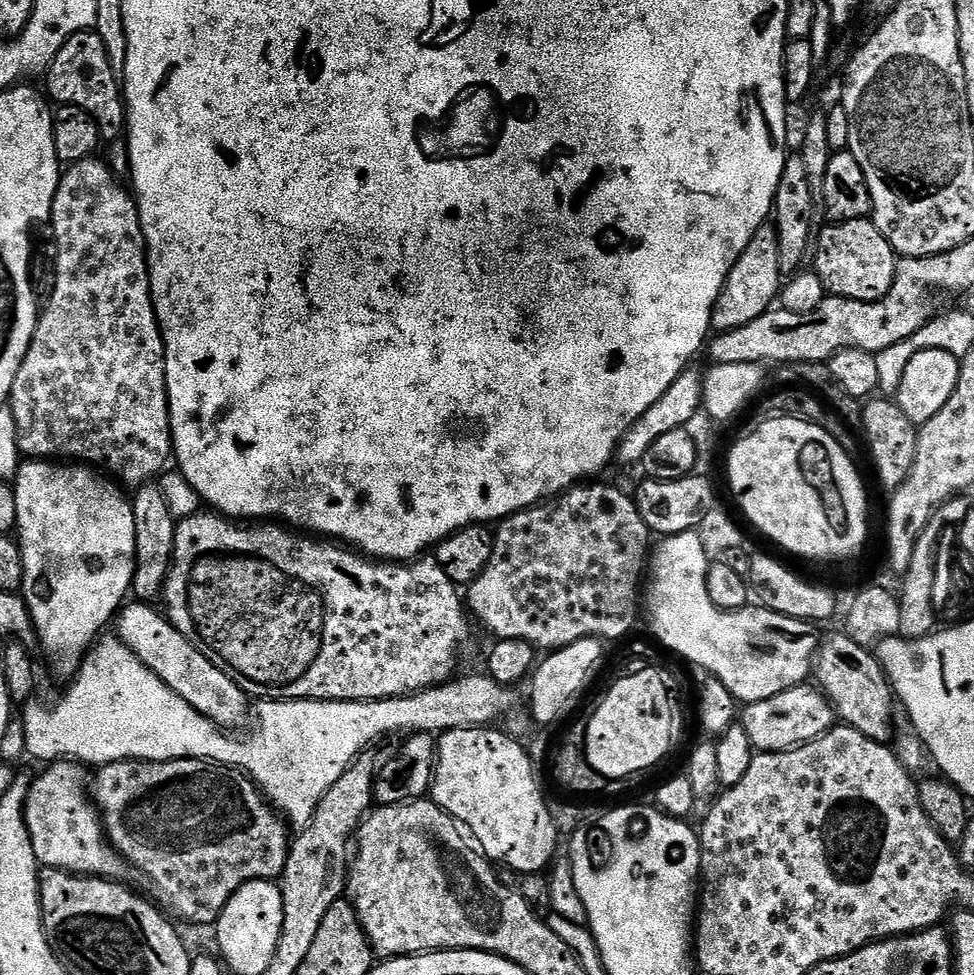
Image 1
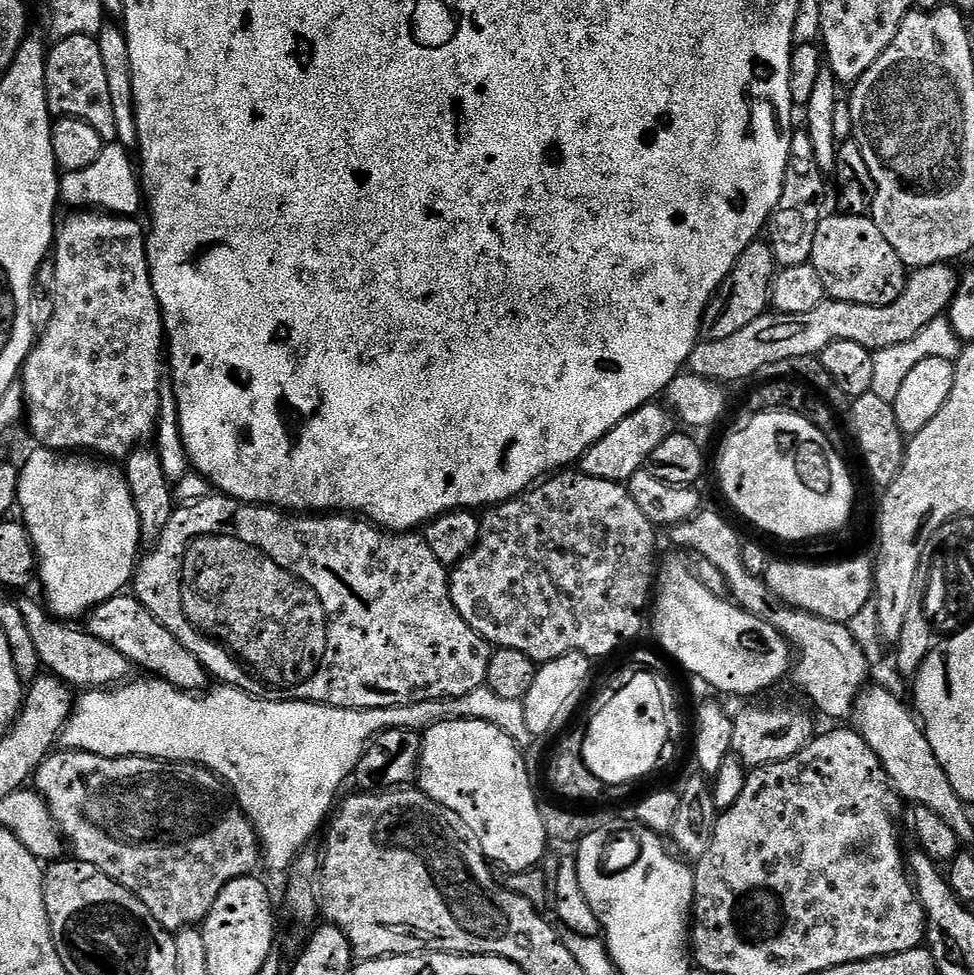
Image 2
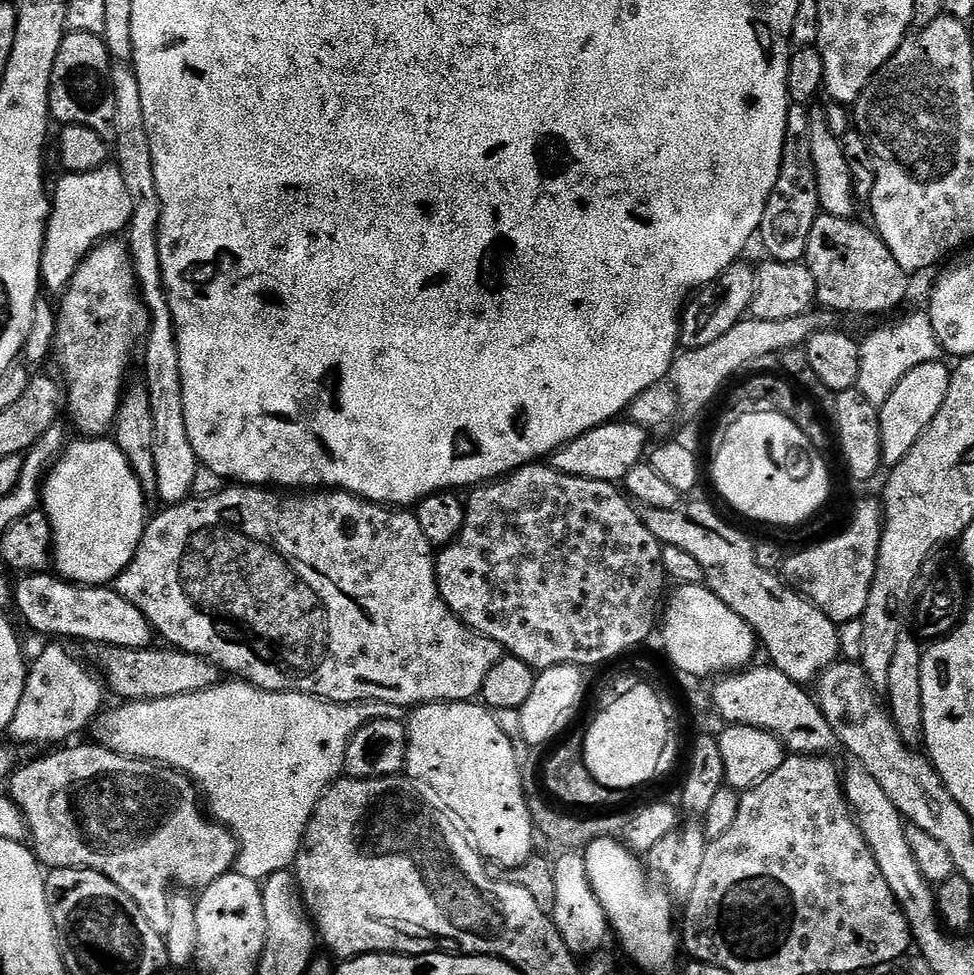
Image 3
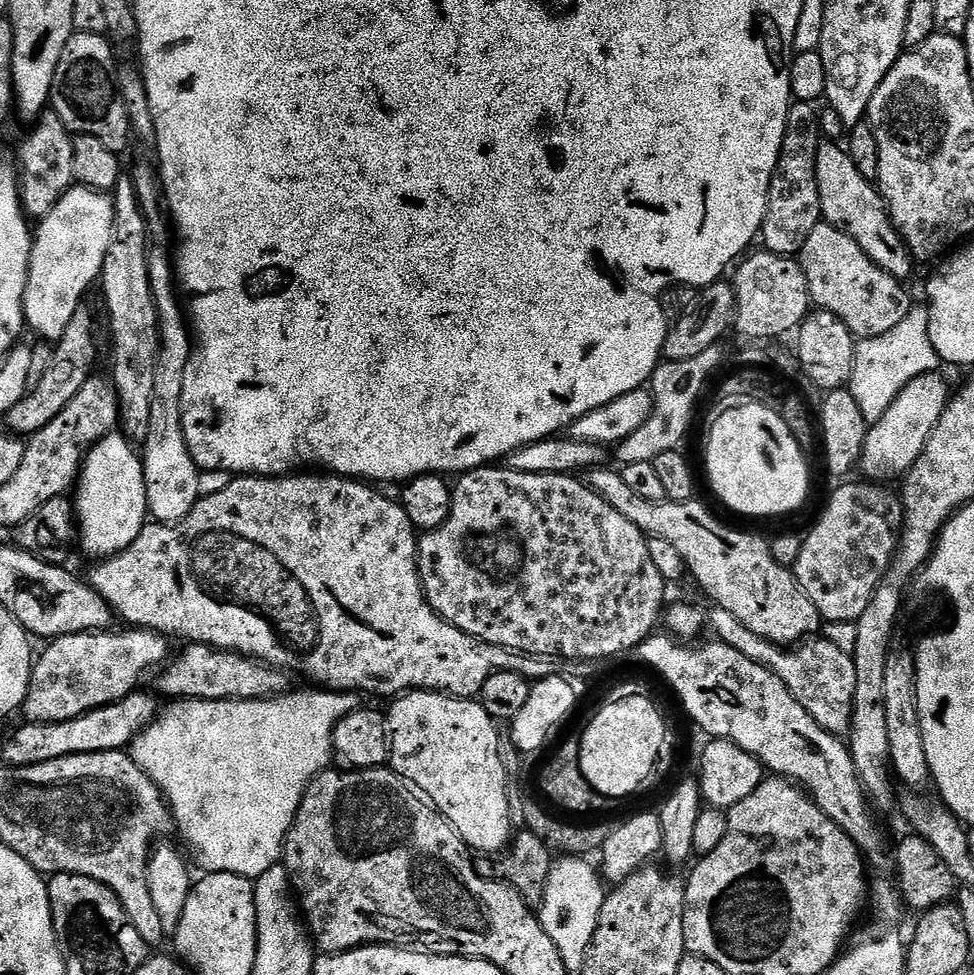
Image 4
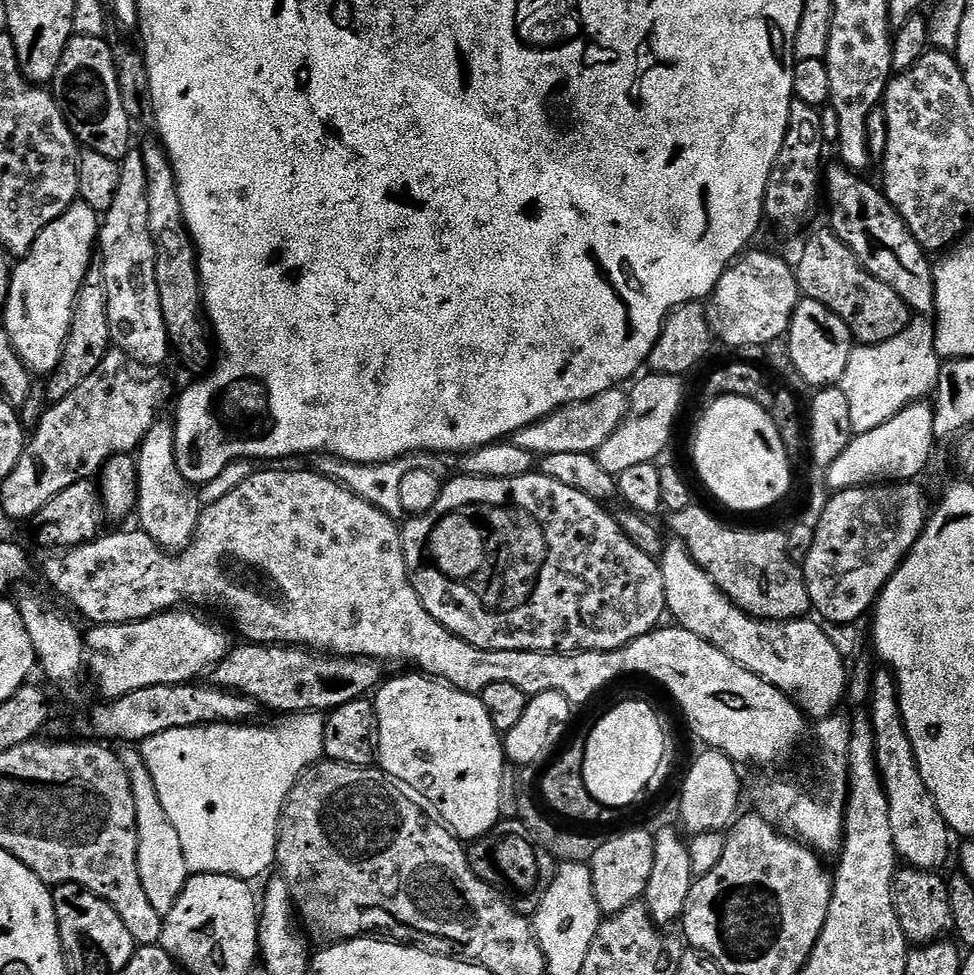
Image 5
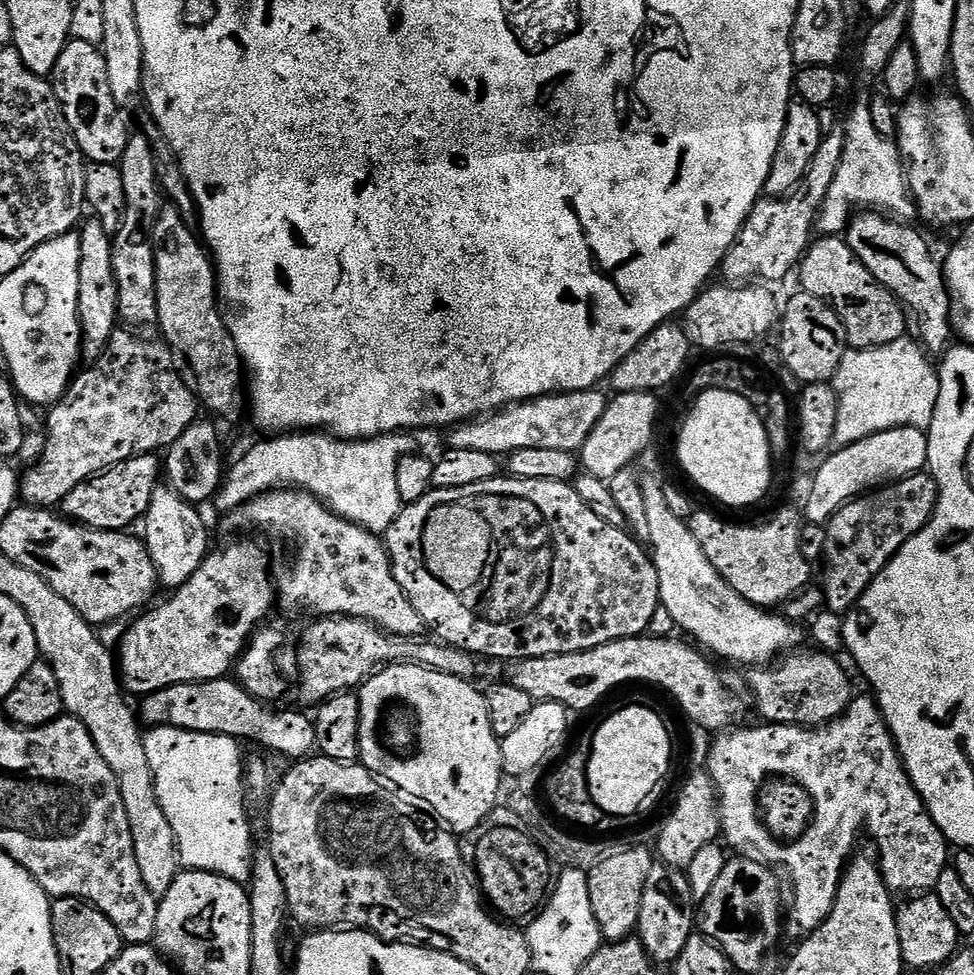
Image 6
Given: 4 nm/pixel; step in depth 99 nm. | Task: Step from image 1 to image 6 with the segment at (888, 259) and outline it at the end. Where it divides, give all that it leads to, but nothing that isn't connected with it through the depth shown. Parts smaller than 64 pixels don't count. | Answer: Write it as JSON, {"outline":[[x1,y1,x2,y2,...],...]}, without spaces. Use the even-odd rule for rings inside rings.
{"outline":[[835,235,818,240,804,253,798,265,799,287,832,307,846,330,851,347,877,348,901,339,906,325,900,301,876,281,866,266,862,266,860,259,850,250,847,239]]}

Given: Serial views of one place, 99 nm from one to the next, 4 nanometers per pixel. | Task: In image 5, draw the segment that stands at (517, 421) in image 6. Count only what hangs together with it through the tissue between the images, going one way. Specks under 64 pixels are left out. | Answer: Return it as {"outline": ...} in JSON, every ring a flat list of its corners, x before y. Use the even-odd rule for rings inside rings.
{"outline":[[617,386,589,400,559,408,557,412,552,412,546,418,516,433,514,442,536,458,546,454,586,454,587,452,595,454,602,446,602,442,606,442,606,438,610,438,614,430,622,426,627,413,628,392,623,387]]}

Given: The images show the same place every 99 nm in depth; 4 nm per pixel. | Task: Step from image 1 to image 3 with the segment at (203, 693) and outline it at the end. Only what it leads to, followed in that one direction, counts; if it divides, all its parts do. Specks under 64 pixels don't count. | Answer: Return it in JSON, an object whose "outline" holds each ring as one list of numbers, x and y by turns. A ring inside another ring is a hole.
{"outline":[[51,571,21,575,14,584,14,608,34,631,48,636,44,638,69,636,110,648,146,648,154,640,154,629,146,614,126,602,115,587,73,584]]}

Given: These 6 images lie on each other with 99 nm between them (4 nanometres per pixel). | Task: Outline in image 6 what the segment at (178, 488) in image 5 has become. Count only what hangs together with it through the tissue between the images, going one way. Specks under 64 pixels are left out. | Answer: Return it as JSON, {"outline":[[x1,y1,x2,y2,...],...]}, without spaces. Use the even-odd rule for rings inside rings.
{"outline":[[158,486,150,498,147,514,142,517,142,539,148,545,152,565,156,567,156,579,168,590,182,587,201,568,210,551,208,528,200,511,197,505,182,499,170,486]]}

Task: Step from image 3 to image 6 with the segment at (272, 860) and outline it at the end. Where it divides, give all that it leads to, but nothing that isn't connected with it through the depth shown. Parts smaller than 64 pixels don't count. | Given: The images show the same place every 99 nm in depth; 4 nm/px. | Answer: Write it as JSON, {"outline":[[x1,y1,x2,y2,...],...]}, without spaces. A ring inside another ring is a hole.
{"outline":[[154,728,143,733,146,755,150,760,150,770,156,779,158,790,158,802,170,822,170,826,176,835,176,848,180,851,180,862,185,869,197,872,213,872,219,876,225,876,231,880,248,882,252,879,252,857,254,855,254,843,252,844,252,824,248,821,248,812,244,809,246,805,246,789,244,787,244,766,246,756,240,753,241,741,229,736,215,736,214,734,202,734,190,730,178,730,177,728]]}

